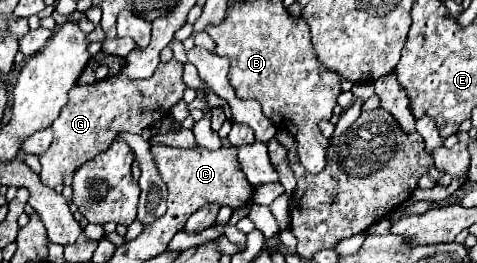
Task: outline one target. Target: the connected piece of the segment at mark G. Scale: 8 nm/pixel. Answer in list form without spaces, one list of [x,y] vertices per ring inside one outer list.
[[[171,58],[169,62],[161,62],[155,70],[155,74],[147,80],[129,80],[127,76],[113,76],[113,78],[105,78],[99,80],[95,84],[77,84],[71,92],[69,92],[69,102],[67,106],[61,110],[59,118],[51,124],[53,130],[53,144],[49,146],[49,150],[45,154],[39,156],[41,160],[41,182],[55,188],[57,184],[63,182],[63,178],[71,172],[75,172],[83,162],[95,158],[97,154],[105,152],[111,142],[115,140],[117,132],[133,132],[133,134],[141,134],[143,128],[149,128],[153,122],[163,120],[169,116],[169,110],[183,98],[183,90],[185,90],[185,82],[181,80],[183,74],[183,64],[177,62],[175,58]]]

